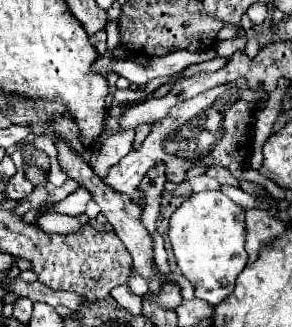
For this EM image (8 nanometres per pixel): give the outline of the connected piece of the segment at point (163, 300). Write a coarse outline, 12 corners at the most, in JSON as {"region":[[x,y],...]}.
{"region":[[162,285],[152,303],[176,309],[182,303],[178,285]]}

